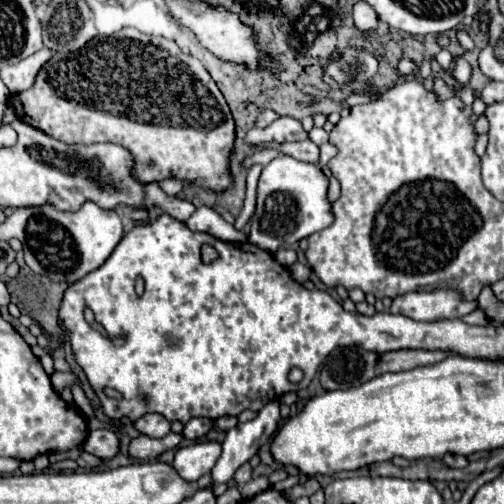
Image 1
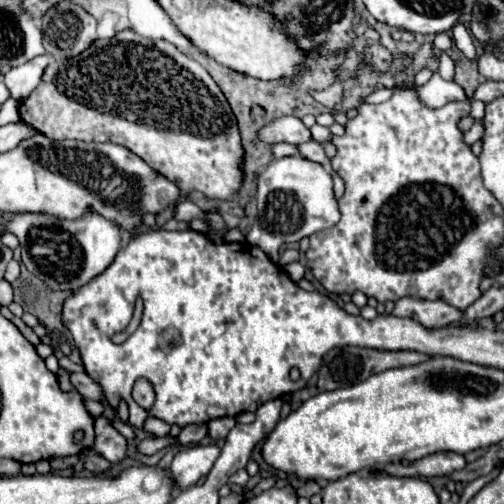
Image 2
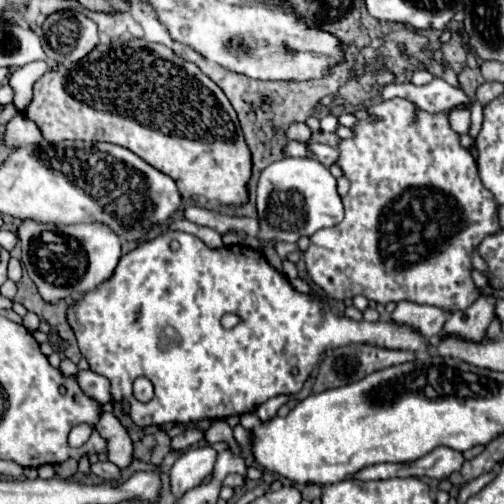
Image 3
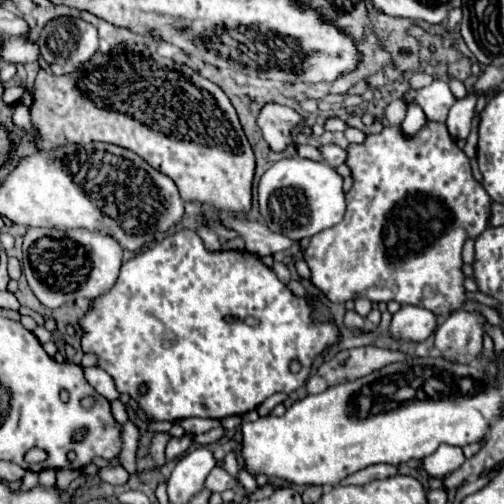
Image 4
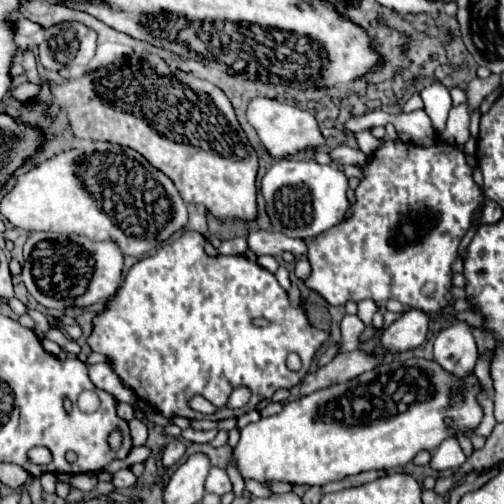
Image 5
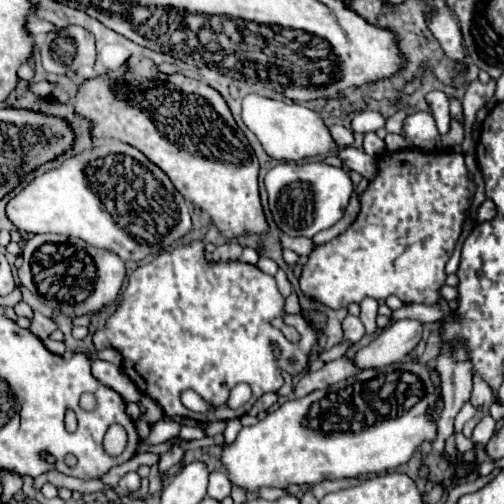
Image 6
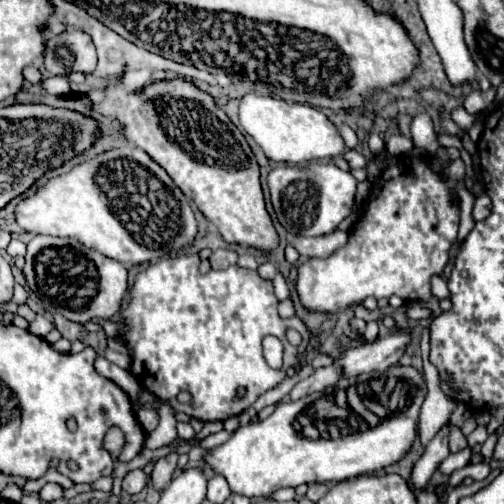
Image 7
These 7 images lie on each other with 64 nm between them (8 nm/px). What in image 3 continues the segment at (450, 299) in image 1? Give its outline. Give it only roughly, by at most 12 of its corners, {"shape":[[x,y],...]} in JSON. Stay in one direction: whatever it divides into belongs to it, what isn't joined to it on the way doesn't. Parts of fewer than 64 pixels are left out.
{"shape":[[398,302],[394,322],[408,324],[428,338],[438,336],[448,310]]}

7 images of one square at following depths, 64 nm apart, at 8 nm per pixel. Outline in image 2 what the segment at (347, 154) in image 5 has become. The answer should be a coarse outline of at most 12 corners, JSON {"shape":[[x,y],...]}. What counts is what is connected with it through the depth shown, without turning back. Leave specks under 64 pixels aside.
{"shape":[[310,140],[298,144],[298,154],[306,160],[324,164],[322,144]]}

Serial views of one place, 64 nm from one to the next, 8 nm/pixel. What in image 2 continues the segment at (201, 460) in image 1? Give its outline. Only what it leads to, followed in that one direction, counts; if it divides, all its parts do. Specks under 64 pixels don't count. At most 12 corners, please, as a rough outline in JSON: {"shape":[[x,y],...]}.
{"shape":[[216,444],[180,450],[170,466],[176,488],[194,486],[210,472]]}

